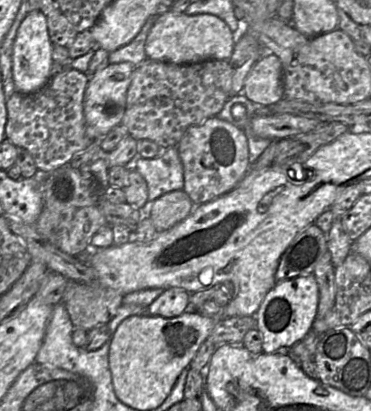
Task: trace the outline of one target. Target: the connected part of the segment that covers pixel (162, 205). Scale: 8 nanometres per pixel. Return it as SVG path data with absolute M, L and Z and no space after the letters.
M175 190L154 200L149 218L157 233L160 233L184 220L194 207L194 203L184 190Z

